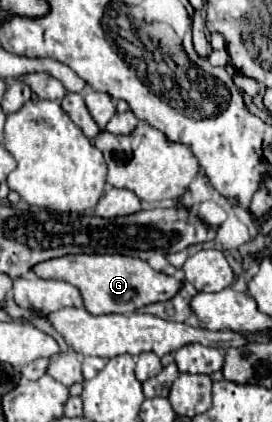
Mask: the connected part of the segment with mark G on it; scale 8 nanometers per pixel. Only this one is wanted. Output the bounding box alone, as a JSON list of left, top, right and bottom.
[31,254,181,314]

